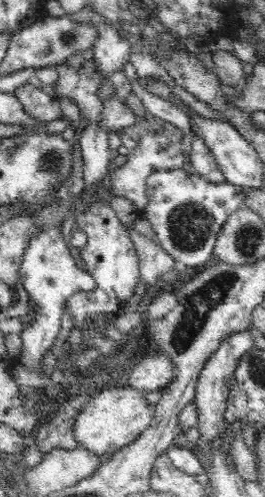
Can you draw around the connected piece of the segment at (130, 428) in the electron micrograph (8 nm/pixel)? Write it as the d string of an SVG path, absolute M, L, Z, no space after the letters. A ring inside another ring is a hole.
M128 384L123 387L111 387L95 394L73 419L73 434L79 447L83 447L96 455L104 454L105 452L113 454L133 442L151 426L154 420L154 407L145 399L146 394L147 392L144 390L139 390L135 387L131 388Z

